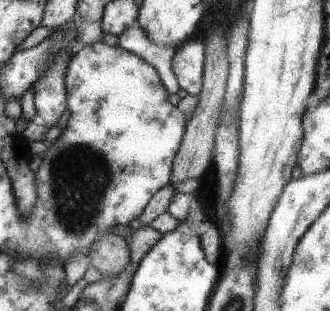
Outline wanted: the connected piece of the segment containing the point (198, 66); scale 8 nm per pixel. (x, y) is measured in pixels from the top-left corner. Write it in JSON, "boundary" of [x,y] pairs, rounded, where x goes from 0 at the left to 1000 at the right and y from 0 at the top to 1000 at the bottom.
{"boundary":[[[564,129],[530,158],[521,180],[521,232],[542,283],[588,309],[603,302],[618,225],[618,138],[606,129]]]}

